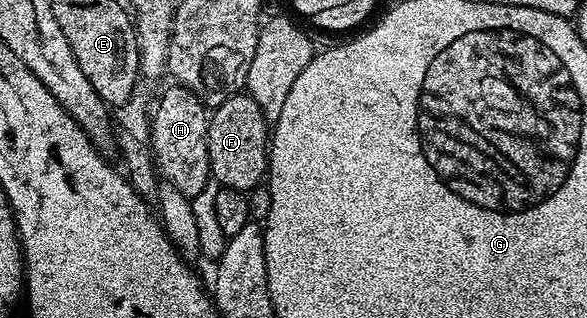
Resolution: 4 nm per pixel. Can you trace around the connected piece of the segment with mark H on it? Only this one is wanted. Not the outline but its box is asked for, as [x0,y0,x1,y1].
[148,86,212,200]

